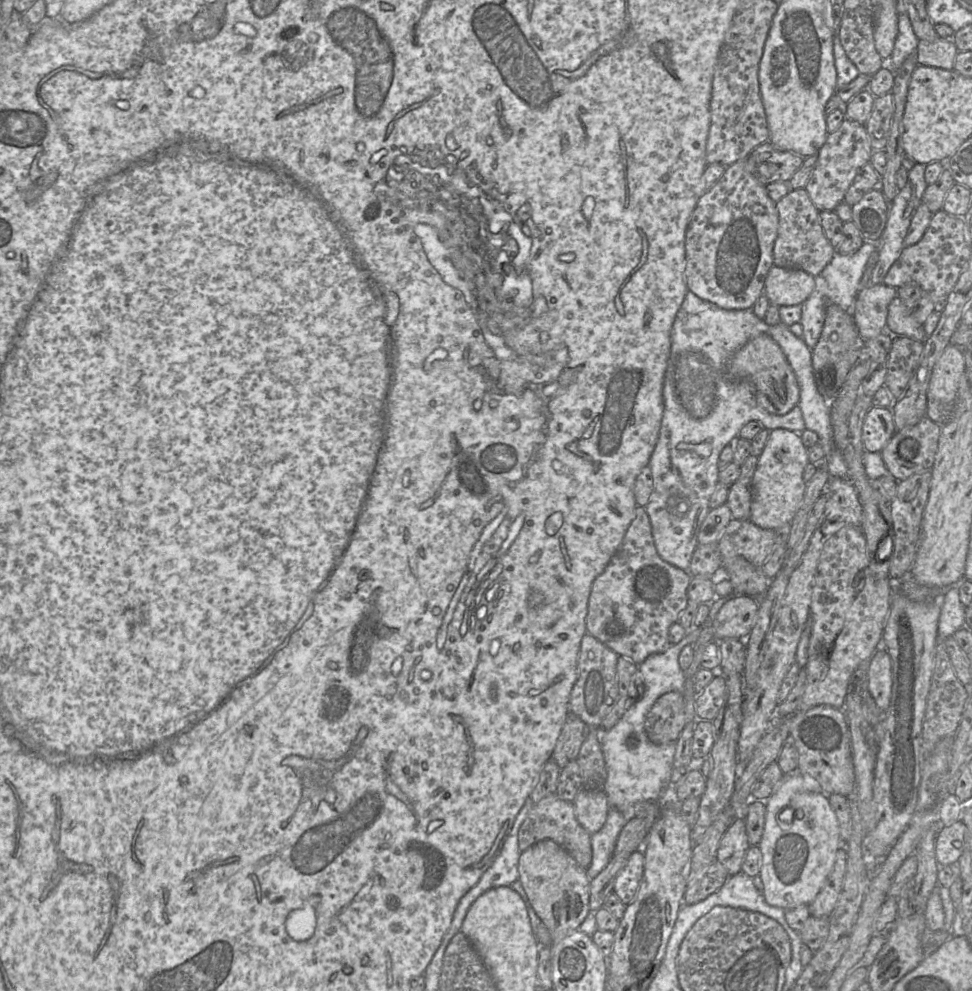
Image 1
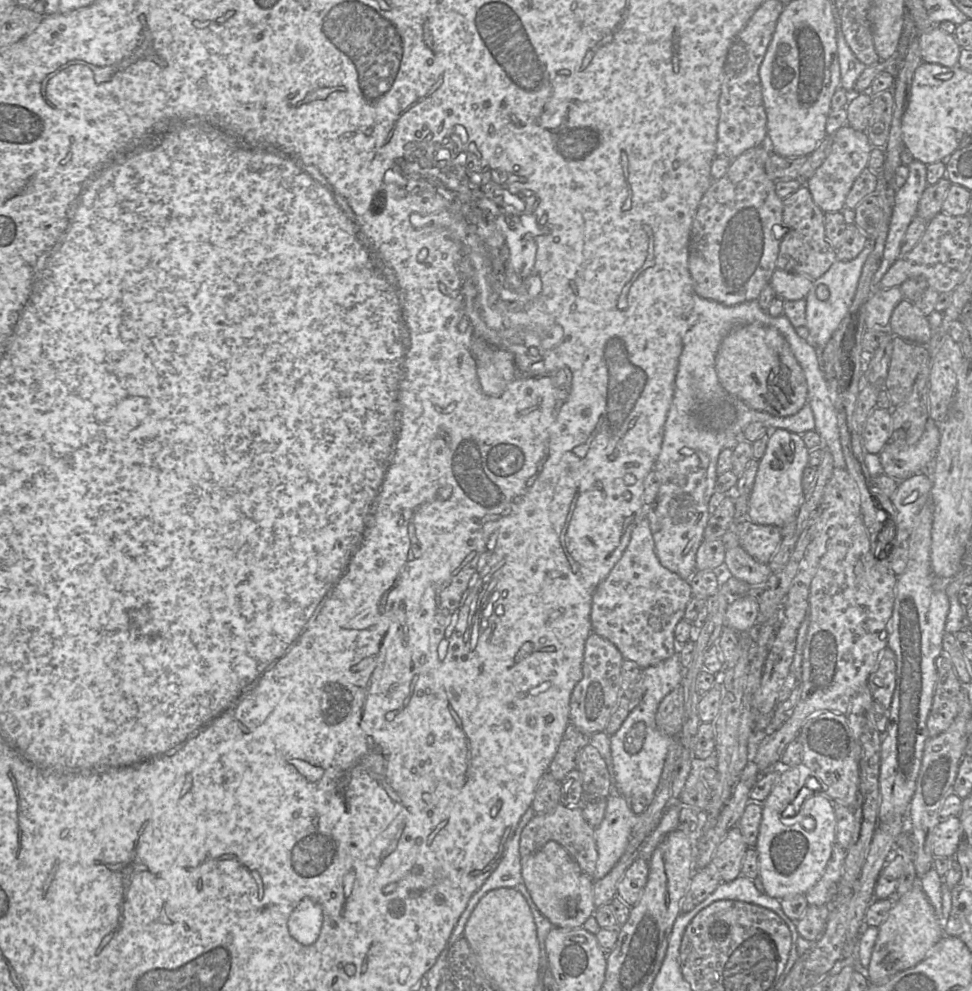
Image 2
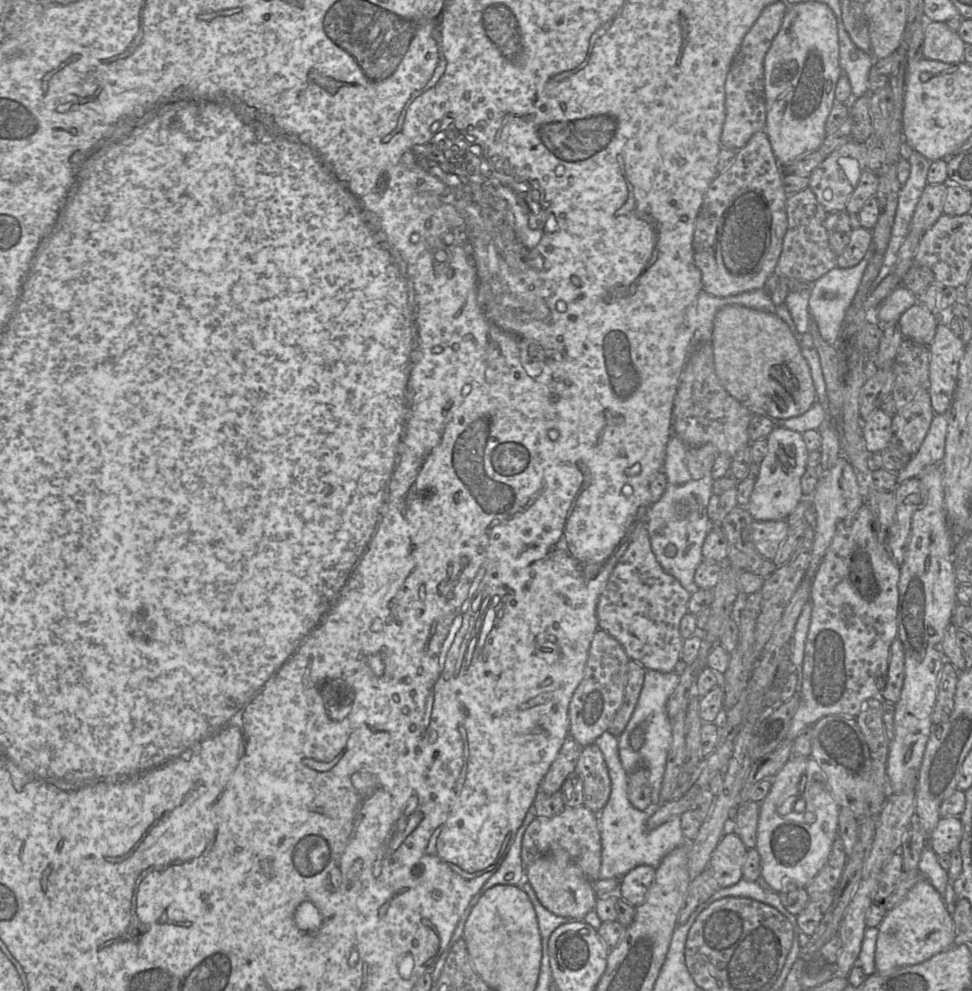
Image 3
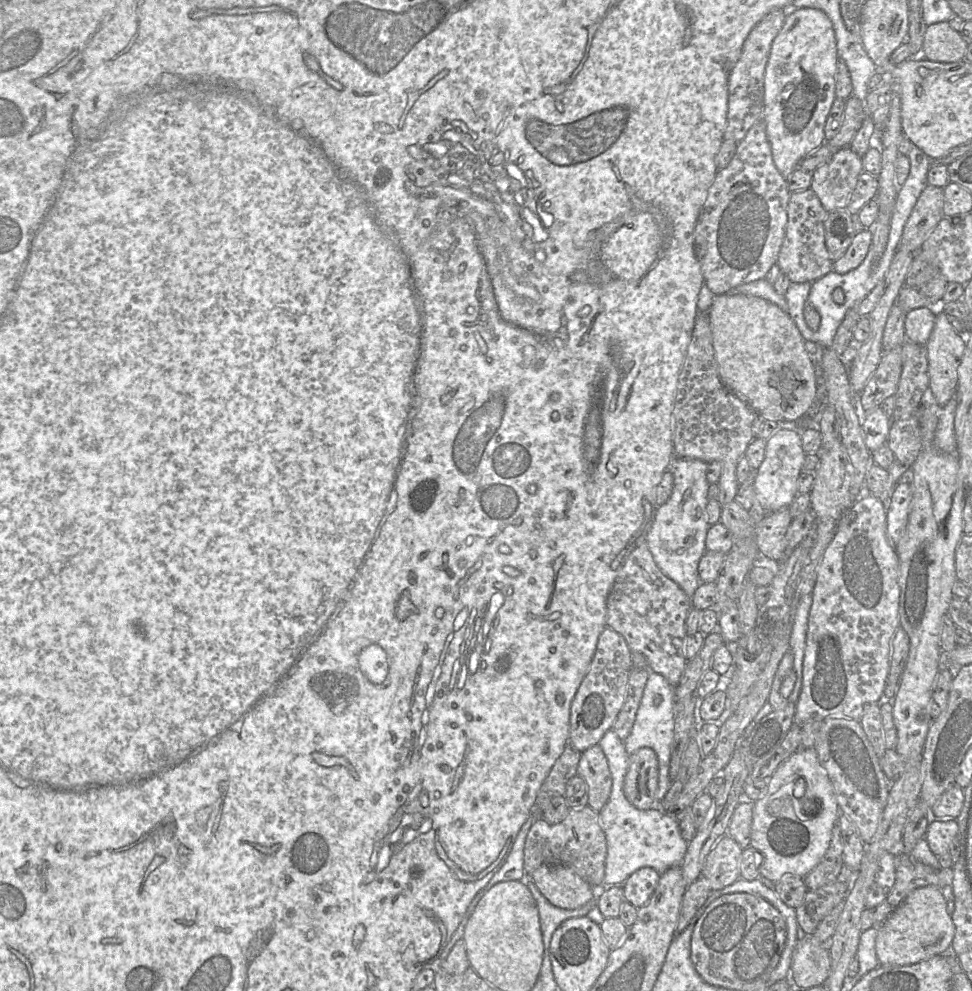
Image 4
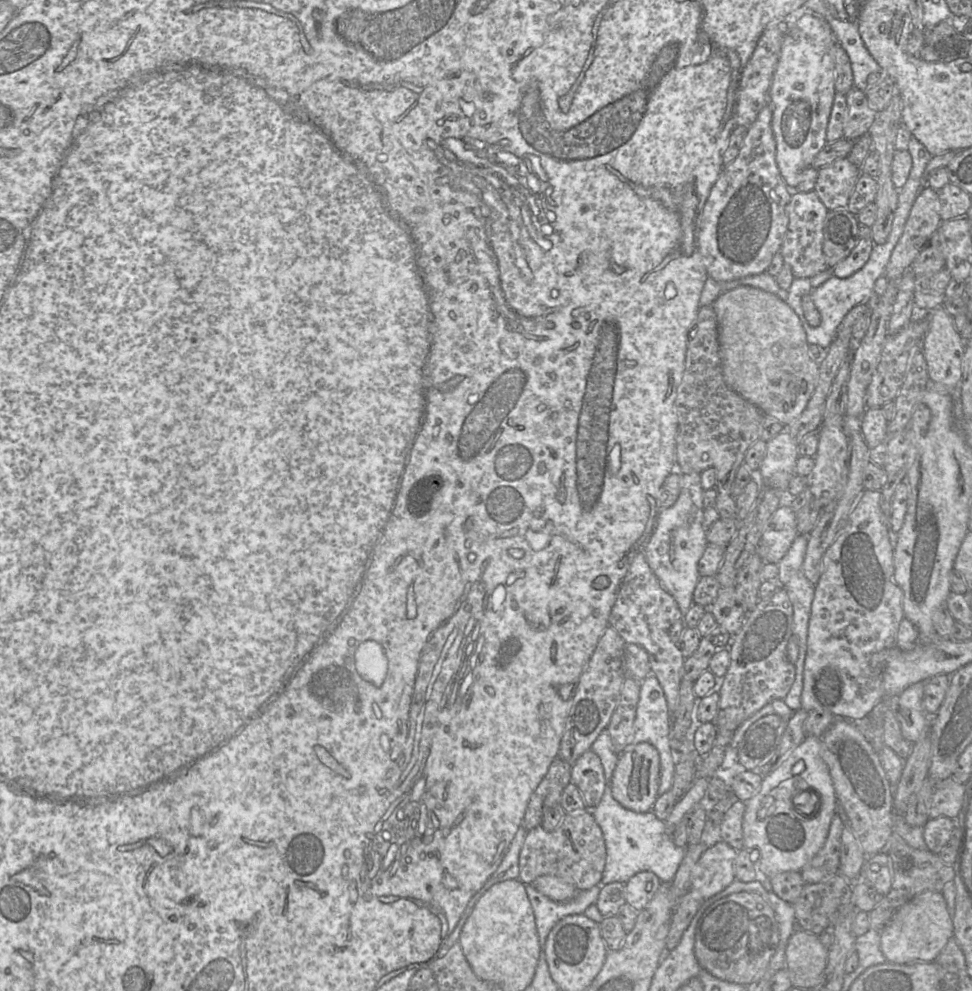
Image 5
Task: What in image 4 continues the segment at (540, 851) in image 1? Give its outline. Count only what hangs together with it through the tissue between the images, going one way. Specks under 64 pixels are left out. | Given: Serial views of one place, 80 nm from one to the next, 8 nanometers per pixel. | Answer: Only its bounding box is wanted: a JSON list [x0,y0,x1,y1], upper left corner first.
[529,865,594,910]

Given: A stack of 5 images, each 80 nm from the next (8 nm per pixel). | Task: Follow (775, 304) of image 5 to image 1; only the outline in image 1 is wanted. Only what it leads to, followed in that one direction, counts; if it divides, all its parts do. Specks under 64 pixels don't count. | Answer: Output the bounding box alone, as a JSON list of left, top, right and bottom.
[726,334,800,415]

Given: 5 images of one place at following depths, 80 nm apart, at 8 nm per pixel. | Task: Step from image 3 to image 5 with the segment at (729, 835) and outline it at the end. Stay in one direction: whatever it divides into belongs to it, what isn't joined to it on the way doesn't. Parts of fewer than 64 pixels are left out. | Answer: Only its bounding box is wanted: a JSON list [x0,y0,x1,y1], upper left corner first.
[691,841,737,900]

